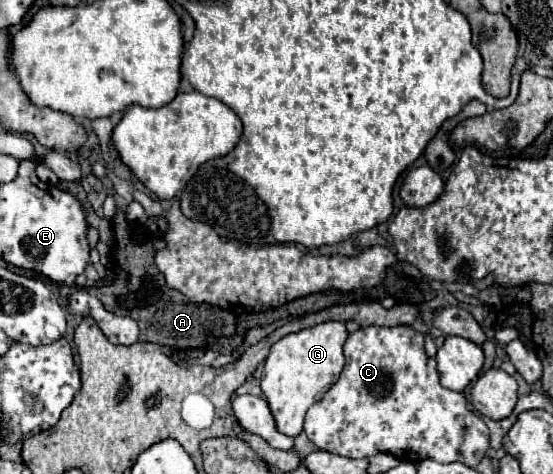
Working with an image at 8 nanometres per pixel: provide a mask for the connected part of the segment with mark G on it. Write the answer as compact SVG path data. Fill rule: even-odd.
M329 320L293 334L283 336L269 350L265 368L261 374L261 390L275 416L277 430L287 436L299 436L303 432L303 420L307 410L323 398L323 394L335 384L345 366L343 344L349 332L345 322Z

